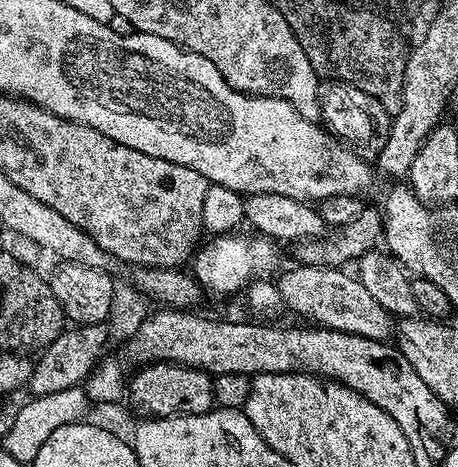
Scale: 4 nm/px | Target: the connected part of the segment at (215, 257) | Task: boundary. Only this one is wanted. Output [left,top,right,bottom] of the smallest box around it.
[190,234,281,296]

